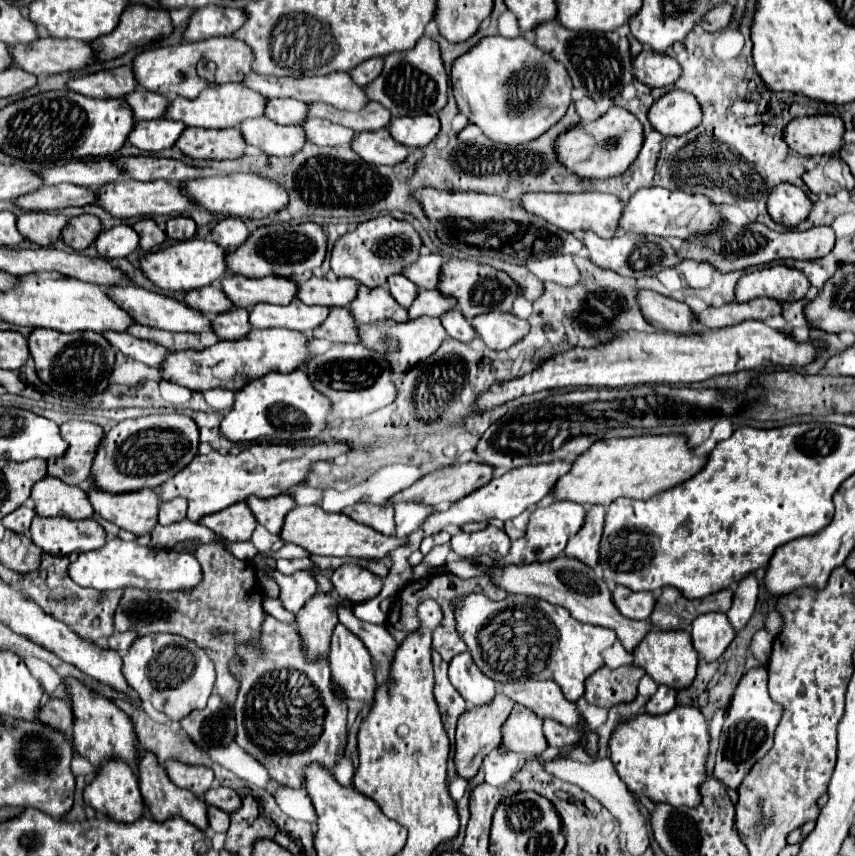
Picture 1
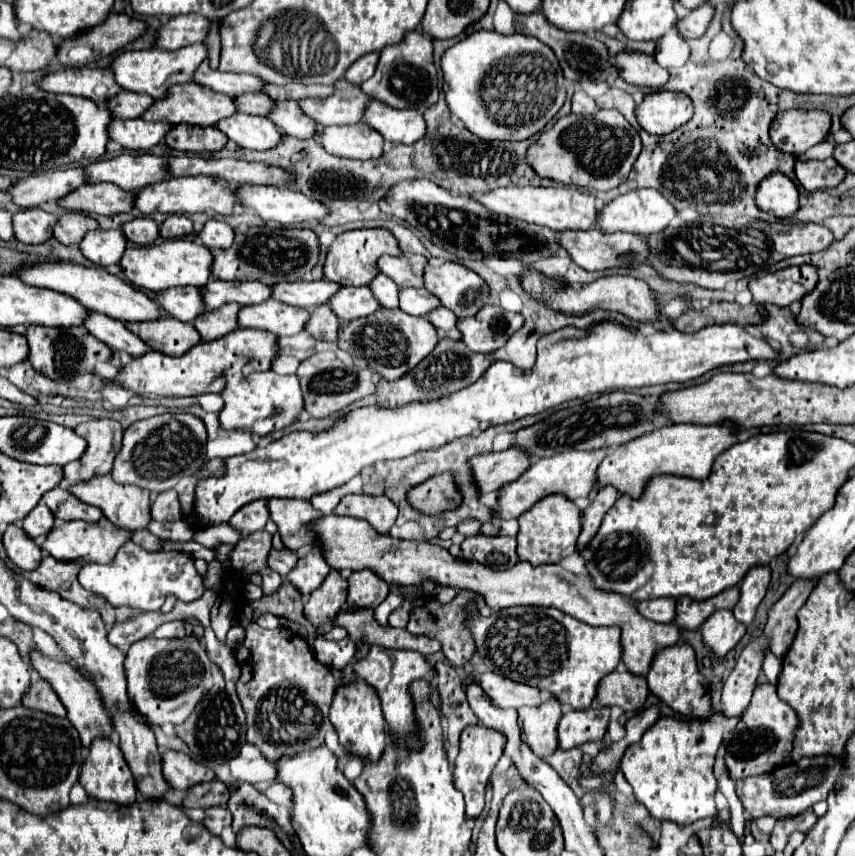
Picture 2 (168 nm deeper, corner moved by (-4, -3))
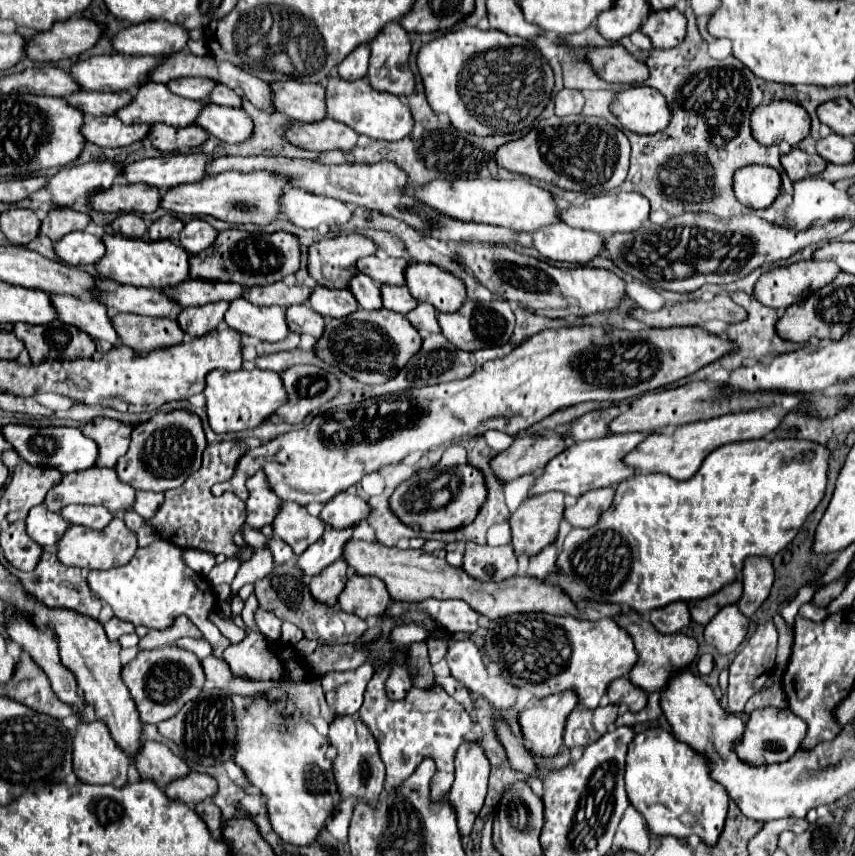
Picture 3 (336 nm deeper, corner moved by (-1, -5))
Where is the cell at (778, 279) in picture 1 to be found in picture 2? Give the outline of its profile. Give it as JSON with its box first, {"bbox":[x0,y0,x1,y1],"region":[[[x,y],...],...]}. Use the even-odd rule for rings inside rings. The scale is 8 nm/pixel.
{"bbox":[749,265,817,307],"region":[[[799,265],[799,267],[787,267],[787,269],[779,269],[775,273],[767,273],[763,277],[751,279],[749,281],[749,291],[753,293],[753,301],[759,305],[765,303],[773,303],[779,307],[789,307],[795,301],[801,301],[803,295],[811,293],[815,289],[817,283],[817,271],[811,265]]]}

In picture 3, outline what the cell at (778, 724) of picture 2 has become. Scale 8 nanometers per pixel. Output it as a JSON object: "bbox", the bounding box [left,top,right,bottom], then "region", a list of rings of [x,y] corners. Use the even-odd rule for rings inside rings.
{"bbox":[736,707,806,765],"region":[[[774,707],[756,709],[750,713],[744,737],[736,747],[736,753],[742,761],[748,761],[752,765],[782,763],[788,761],[800,749],[804,735],[806,735],[804,721],[800,721],[800,717],[796,717],[790,709],[774,709]]]}

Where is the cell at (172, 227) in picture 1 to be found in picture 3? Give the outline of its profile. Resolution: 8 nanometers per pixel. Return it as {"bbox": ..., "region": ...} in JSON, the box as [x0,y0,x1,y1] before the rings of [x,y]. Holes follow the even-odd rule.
{"bbox":[148,215,184,239],"region":[[[164,215],[164,217],[160,217],[160,219],[156,219],[150,227],[148,227],[148,237],[150,239],[172,239],[172,237],[176,237],[178,233],[180,233],[180,229],[182,229],[184,225],[182,225],[182,221],[180,219],[176,219],[174,215]]]}

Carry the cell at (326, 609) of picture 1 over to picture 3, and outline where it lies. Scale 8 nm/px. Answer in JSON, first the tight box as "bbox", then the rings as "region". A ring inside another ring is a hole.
{"bbox":[310,557,348,605],"region":[[[340,557],[332,565],[328,565],[322,573],[314,575],[310,581],[312,597],[316,597],[316,601],[324,601],[326,605],[336,605],[336,597],[342,593],[348,579],[346,567],[348,563],[344,561],[344,557]]]}

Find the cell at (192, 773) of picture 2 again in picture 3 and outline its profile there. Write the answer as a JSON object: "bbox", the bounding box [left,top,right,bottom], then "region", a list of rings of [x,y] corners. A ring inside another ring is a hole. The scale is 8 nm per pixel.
{"bbox":[132,741,190,787],"region":[[[144,741],[132,761],[140,777],[152,779],[154,783],[158,783],[158,787],[166,787],[168,781],[184,777],[190,771],[180,757],[176,757],[166,745],[156,741]]]}

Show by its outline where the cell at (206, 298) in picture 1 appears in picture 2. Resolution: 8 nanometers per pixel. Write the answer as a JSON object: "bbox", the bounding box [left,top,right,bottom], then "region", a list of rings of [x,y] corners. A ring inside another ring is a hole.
{"bbox":[157,287,205,323],"region":[[[173,287],[171,291],[161,291],[157,293],[157,303],[169,317],[183,323],[193,323],[205,311],[203,293],[199,287]]]}

